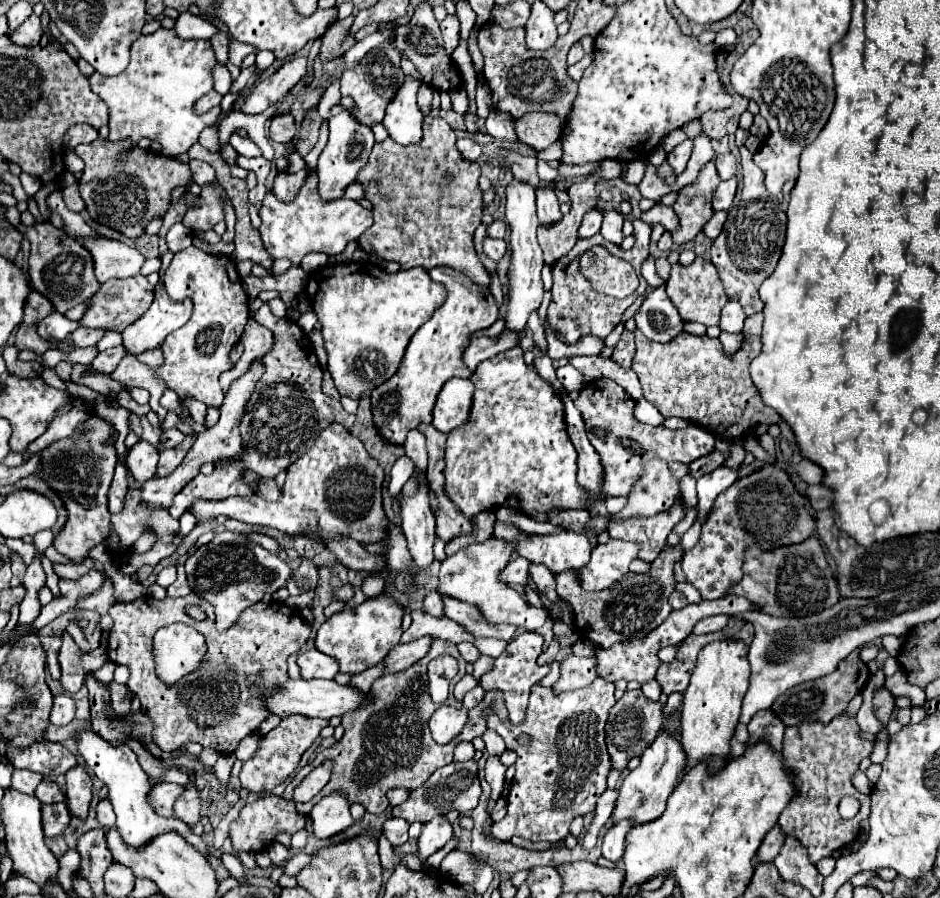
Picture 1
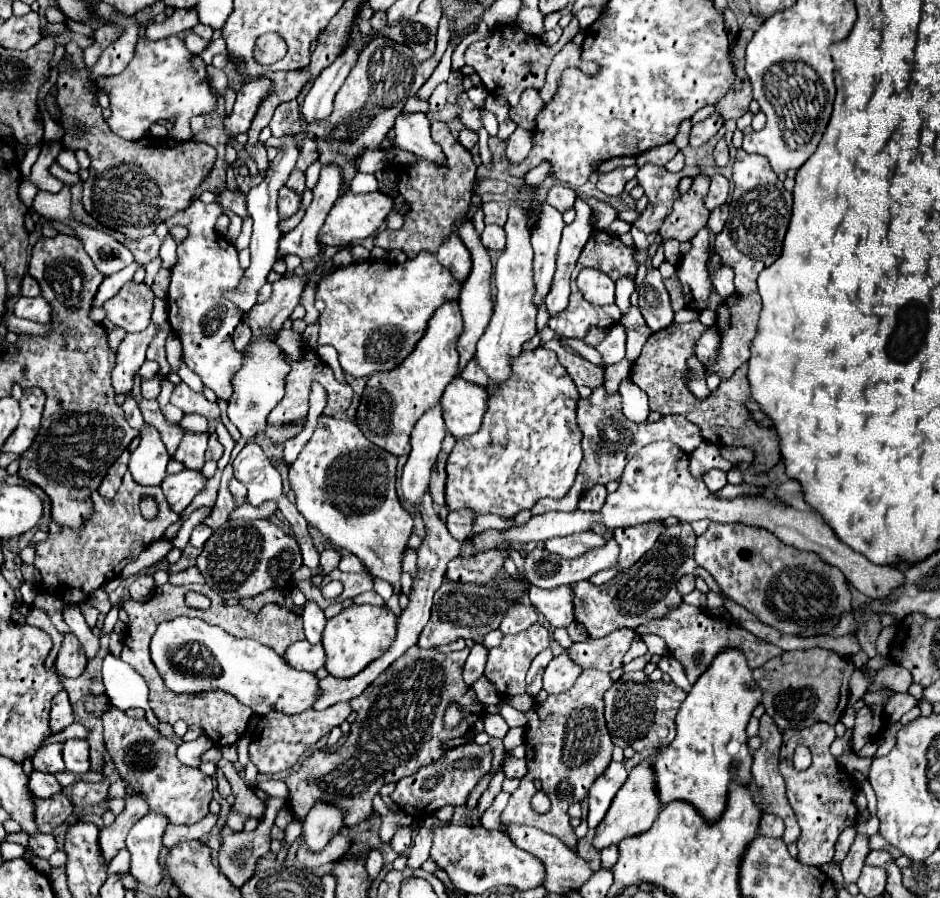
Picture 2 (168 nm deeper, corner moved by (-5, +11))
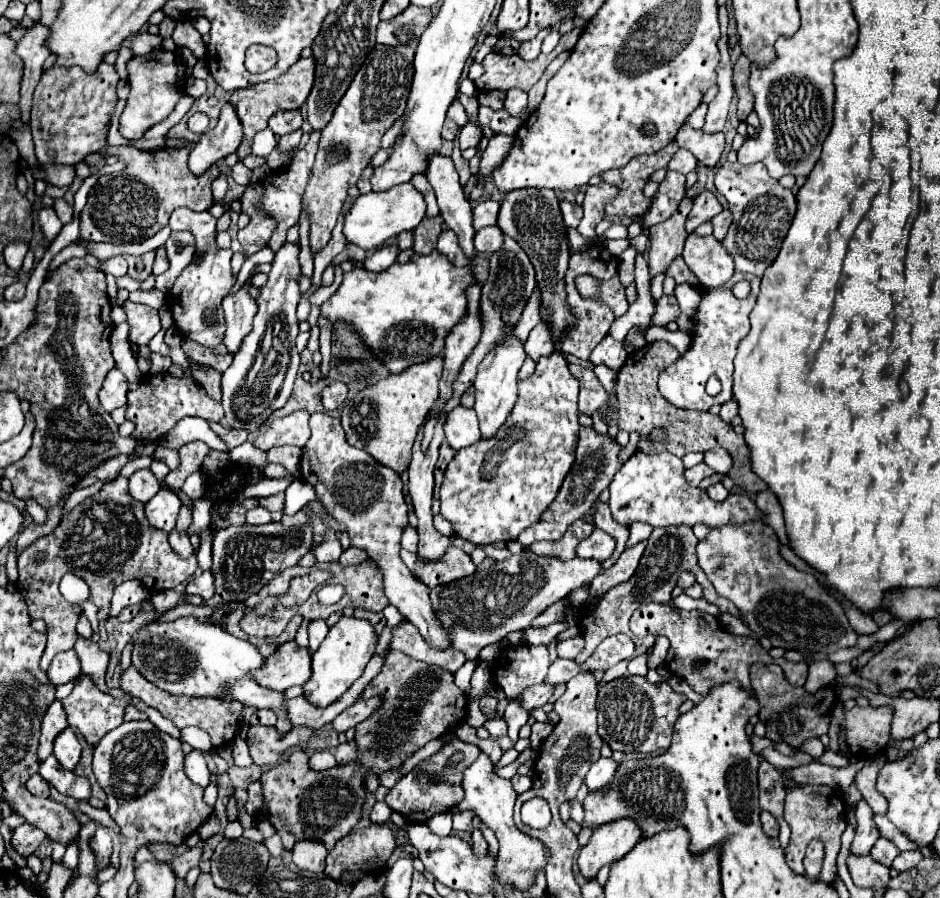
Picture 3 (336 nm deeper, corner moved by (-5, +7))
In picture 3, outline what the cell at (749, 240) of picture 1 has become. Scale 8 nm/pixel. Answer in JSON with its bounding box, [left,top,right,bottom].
[714,162,796,276]

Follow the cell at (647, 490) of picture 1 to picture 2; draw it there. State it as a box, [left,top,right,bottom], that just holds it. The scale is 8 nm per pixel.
[472,442,906,600]

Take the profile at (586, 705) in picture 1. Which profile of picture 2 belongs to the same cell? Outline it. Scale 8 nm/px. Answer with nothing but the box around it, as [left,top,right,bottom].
[502,668,612,852]

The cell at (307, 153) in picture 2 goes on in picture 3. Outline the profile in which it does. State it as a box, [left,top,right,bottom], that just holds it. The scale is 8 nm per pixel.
[262,130,320,252]

